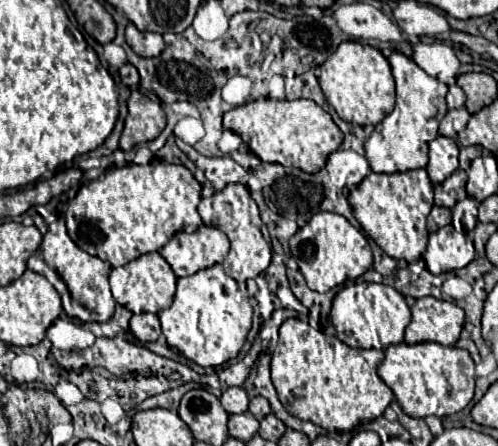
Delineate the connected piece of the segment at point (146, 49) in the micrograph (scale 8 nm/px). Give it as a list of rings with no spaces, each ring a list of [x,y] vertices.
[[[133,23],[127,25],[127,31],[125,31],[125,39],[127,39],[127,45],[141,57],[157,57],[161,55],[161,51],[165,49],[165,41],[159,33],[145,33],[145,31],[139,31]]]

